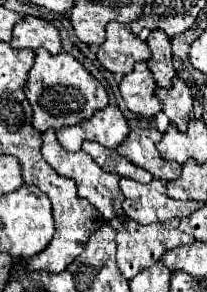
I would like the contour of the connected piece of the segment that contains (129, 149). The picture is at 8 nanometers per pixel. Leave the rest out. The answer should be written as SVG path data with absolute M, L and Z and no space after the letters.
M141 128L141 130L131 130L129 136L119 144L117 152L131 160L135 166L141 166L149 170L155 178L161 180L177 180L181 174L181 164L169 162L161 158L157 152L155 144L161 140L161 132L157 128Z

